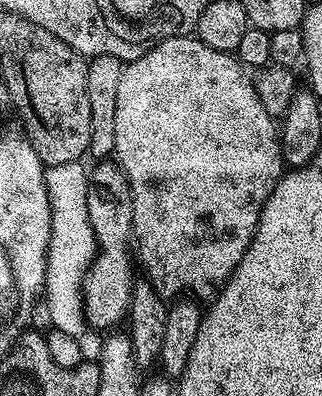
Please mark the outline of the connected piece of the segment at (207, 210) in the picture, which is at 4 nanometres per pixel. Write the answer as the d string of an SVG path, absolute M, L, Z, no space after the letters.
M187 33L158 40L141 57L130 60L124 66L121 81L117 81L117 133L114 158L129 181L133 197L133 239L137 244L138 262L141 267L143 262L143 267L147 270L146 282L150 283L164 301L178 300L186 296L183 295L186 291L192 291L193 294L210 300L222 288L237 269L241 257L245 257L255 236L265 203L269 201L273 189L285 174L283 147L279 144L276 120L269 113L265 113L265 105L261 105L261 97L257 97L255 81L248 68L244 67L232 52L209 49L209 45Z

